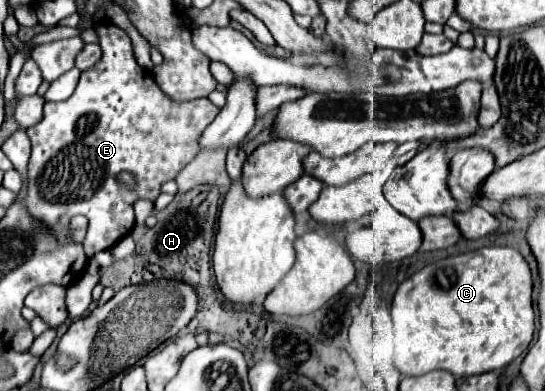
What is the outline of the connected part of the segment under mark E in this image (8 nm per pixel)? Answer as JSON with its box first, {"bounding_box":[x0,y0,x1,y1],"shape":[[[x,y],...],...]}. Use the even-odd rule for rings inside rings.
{"bounding_box":[27,24,219,256],"shape":[[[97,24],[99,46],[103,56],[99,64],[91,66],[87,72],[81,72],[77,90],[69,100],[63,102],[45,102],[43,120],[27,128],[31,140],[31,160],[29,160],[29,192],[27,192],[27,210],[31,216],[55,228],[55,232],[65,234],[71,214],[83,214],[89,220],[84,250],[87,256],[93,256],[99,250],[113,248],[121,238],[125,238],[135,226],[133,202],[137,198],[155,200],[163,182],[173,180],[177,172],[187,166],[197,154],[197,140],[201,132],[215,120],[219,108],[215,108],[209,98],[191,100],[185,104],[171,102],[153,78],[147,78],[147,72],[135,62],[131,50],[131,38],[127,32],[115,24]],[[123,170],[129,170],[137,178],[137,186],[129,192],[123,186],[115,186],[115,176]]]}

